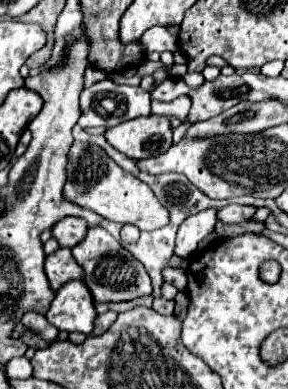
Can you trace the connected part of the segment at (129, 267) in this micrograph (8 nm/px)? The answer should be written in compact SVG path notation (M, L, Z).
M100 226L88 228L86 238L72 248L72 254L76 262L84 268L86 272L84 282L90 286L90 292L94 294L96 302L110 302L110 300L118 302L152 294L152 284L146 270L142 270L142 264L128 250L124 250L122 244L114 236L110 236L104 228Z

